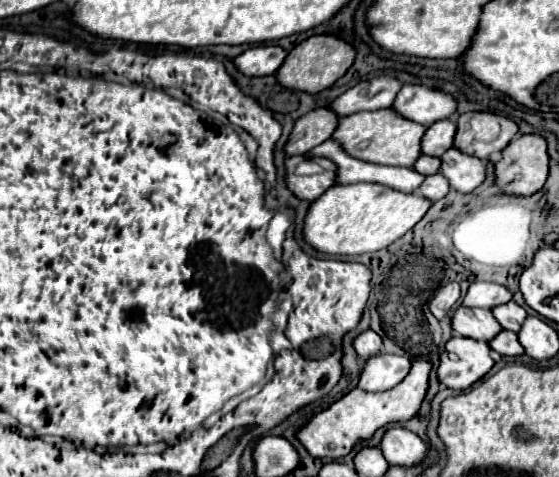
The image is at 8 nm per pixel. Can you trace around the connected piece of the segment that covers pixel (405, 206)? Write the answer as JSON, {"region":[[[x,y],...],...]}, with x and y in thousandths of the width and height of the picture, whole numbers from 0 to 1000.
{"region":[[[599,388],[564,417],[542,463],[542,501],[581,535],[649,535],[696,518],[767,442],[771,421],[682,388]]]}

